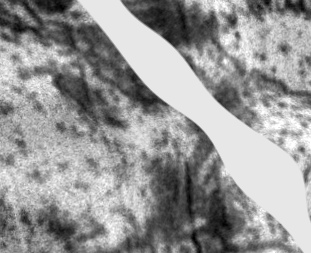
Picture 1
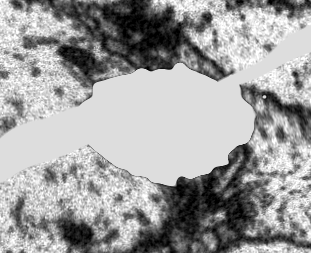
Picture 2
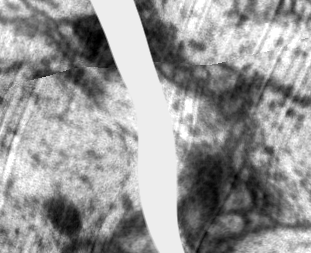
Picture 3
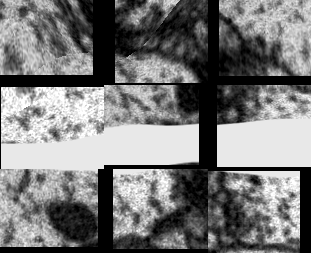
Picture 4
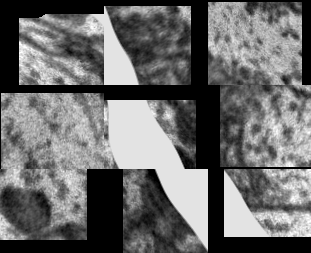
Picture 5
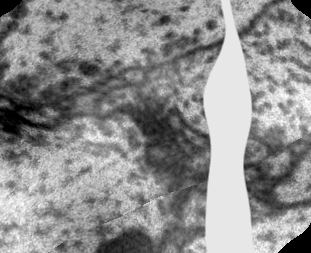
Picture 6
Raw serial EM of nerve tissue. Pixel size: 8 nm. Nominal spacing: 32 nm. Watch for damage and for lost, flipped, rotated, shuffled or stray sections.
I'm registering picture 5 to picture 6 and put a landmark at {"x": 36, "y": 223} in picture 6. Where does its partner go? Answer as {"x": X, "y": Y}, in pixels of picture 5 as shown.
{"x": 31, "y": 154}

